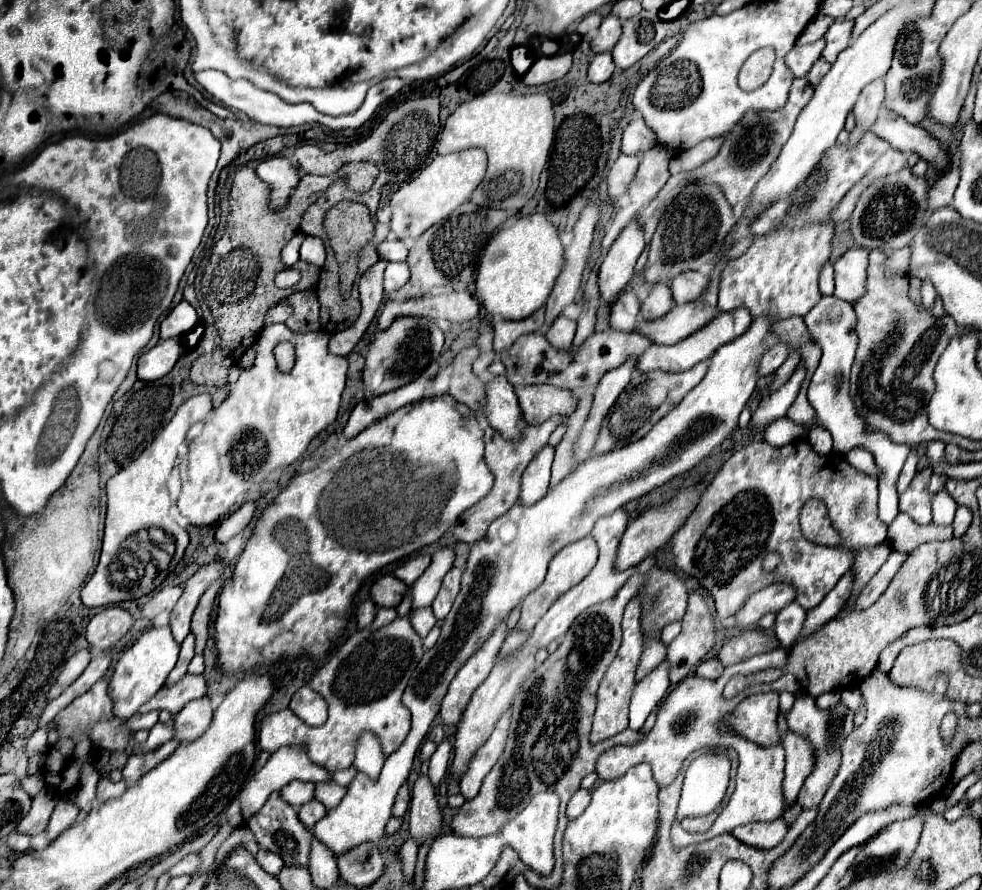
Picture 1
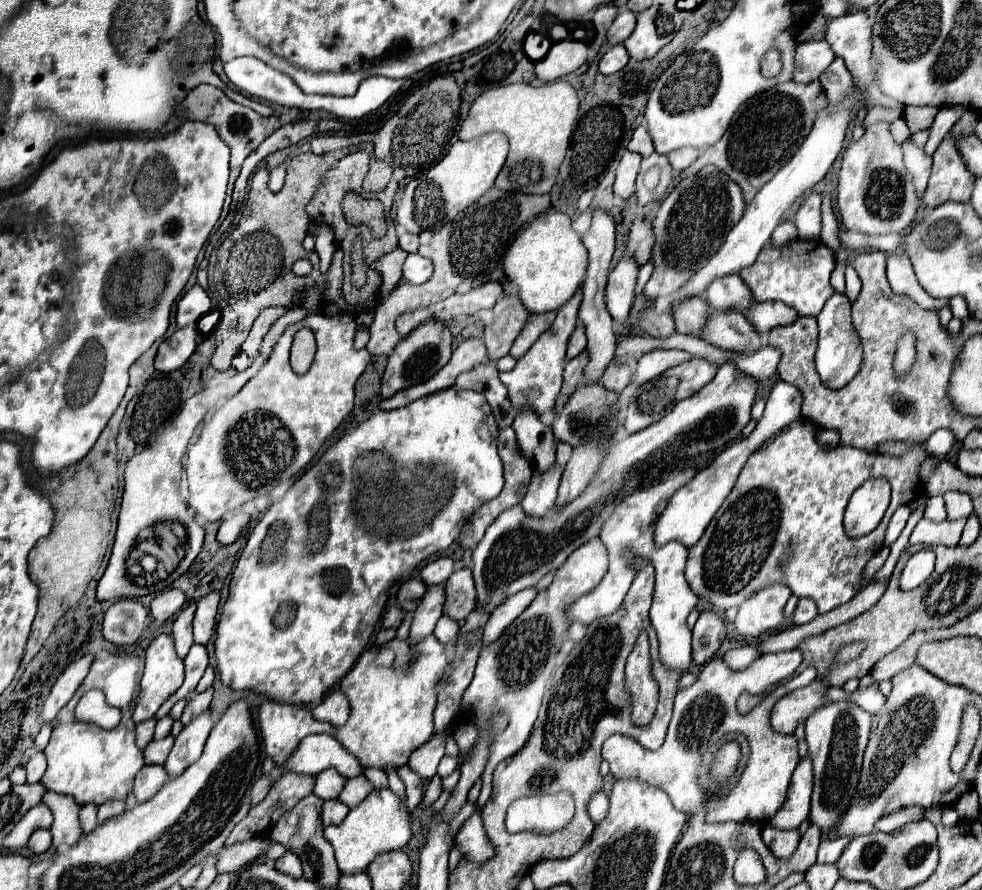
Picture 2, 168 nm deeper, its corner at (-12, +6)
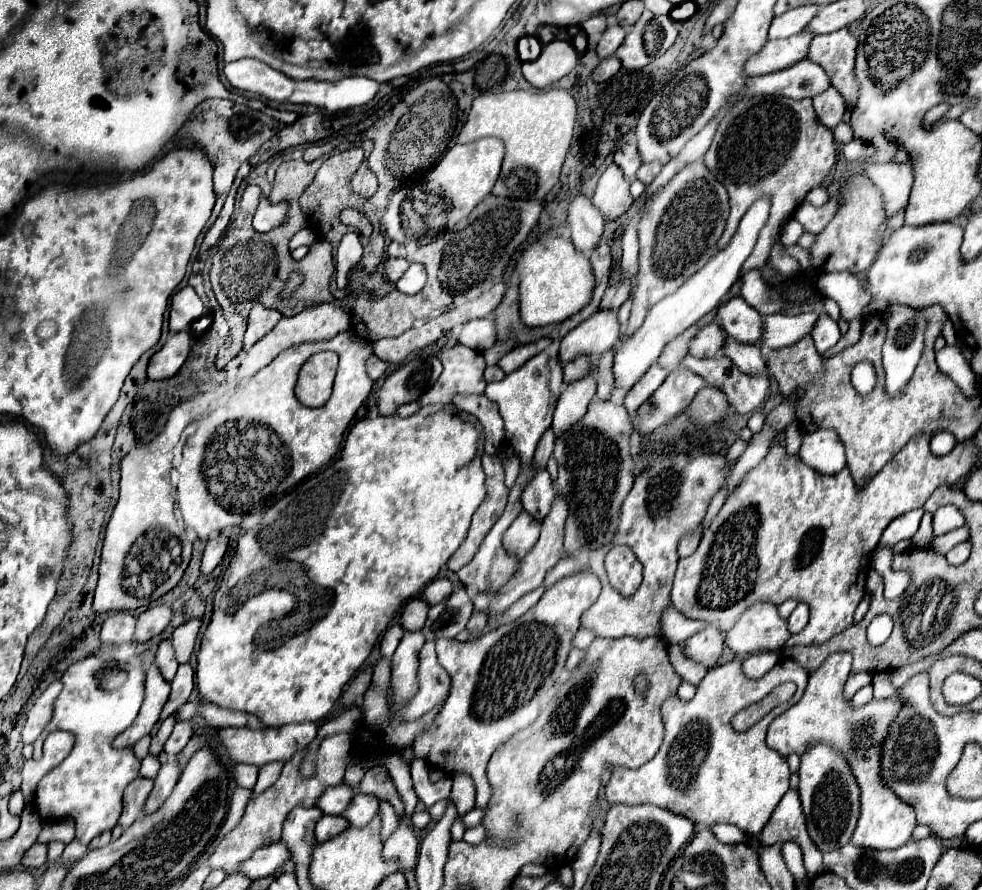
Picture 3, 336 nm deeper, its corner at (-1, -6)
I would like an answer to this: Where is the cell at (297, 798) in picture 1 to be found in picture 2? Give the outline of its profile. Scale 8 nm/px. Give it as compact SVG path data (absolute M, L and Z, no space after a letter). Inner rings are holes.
M335 768L323 770L321 774L317 774L315 778L315 788L313 794L319 796L321 800L333 800L339 796L339 792L343 790L343 784L347 782L347 778L339 776L339 772L335 772Z

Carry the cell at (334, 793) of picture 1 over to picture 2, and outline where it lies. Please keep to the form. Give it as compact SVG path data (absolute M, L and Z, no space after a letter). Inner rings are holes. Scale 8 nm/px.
M357 776L357 778L347 780L347 784L345 784L339 800L343 804L347 804L349 808L355 808L361 800L367 798L367 794L371 794L371 790L375 790L375 786L365 776Z

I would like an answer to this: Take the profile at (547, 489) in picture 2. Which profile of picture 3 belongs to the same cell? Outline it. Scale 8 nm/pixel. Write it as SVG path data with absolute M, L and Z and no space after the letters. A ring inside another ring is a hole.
M522 510L512 522L512 526L506 530L504 546L508 548L508 552L516 552L516 556L524 558L526 552L532 548L532 544L536 544L538 534L540 534L540 520L532 518L526 510Z

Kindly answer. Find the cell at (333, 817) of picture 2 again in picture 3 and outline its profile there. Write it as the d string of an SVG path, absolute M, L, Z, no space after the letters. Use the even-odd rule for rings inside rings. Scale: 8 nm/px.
M322 816L316 824L316 840L326 842L332 836L340 834L344 828L348 828L348 822L342 816Z

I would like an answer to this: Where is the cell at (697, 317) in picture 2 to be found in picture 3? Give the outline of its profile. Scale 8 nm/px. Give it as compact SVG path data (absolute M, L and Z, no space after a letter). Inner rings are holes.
M716 322L704 324L700 326L698 334L690 340L688 352L696 358L712 358L720 354L724 340L726 340L726 334L722 332L722 328L718 328Z

